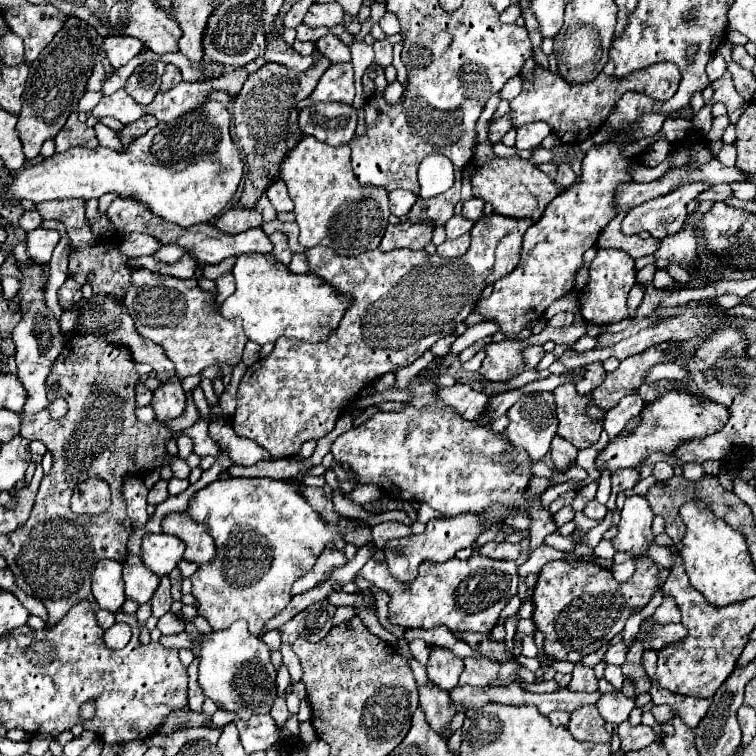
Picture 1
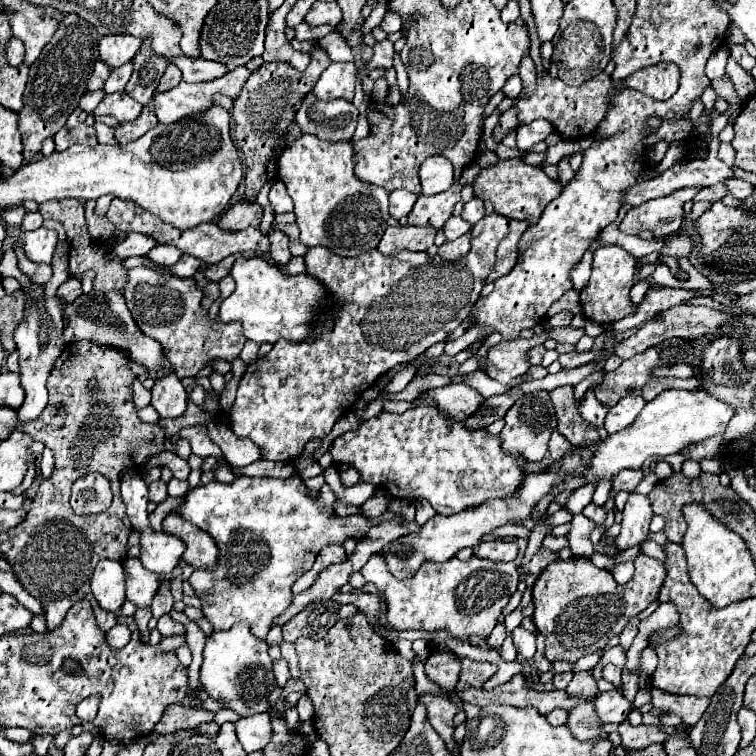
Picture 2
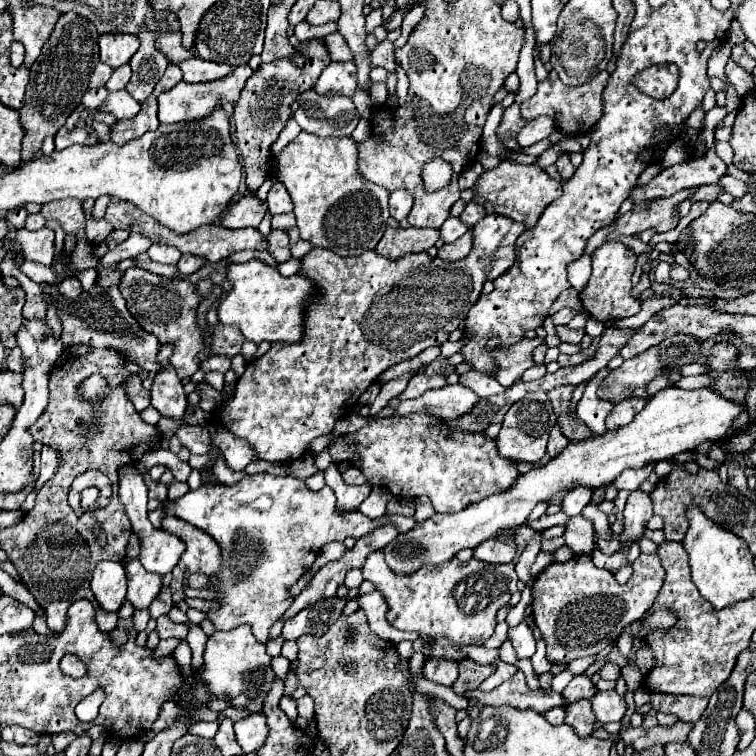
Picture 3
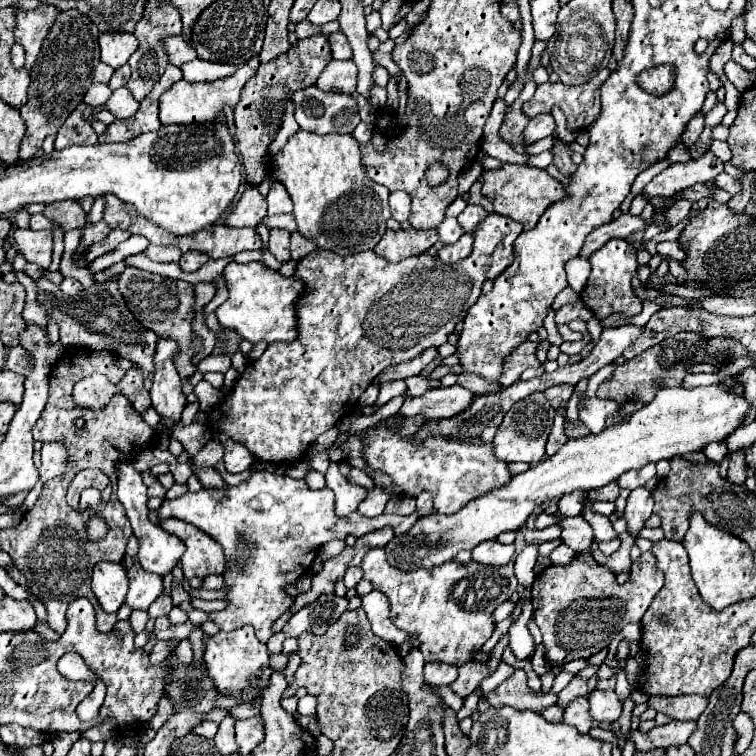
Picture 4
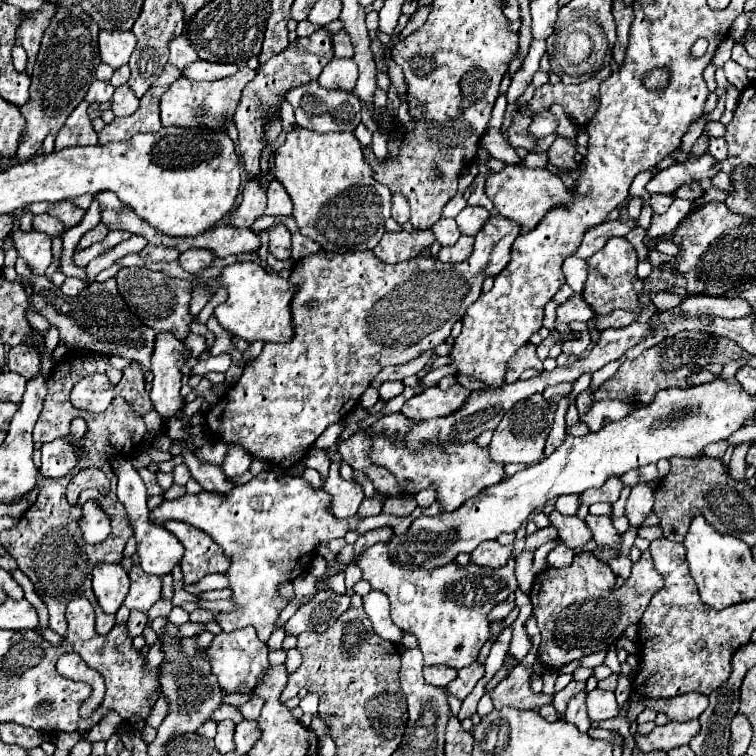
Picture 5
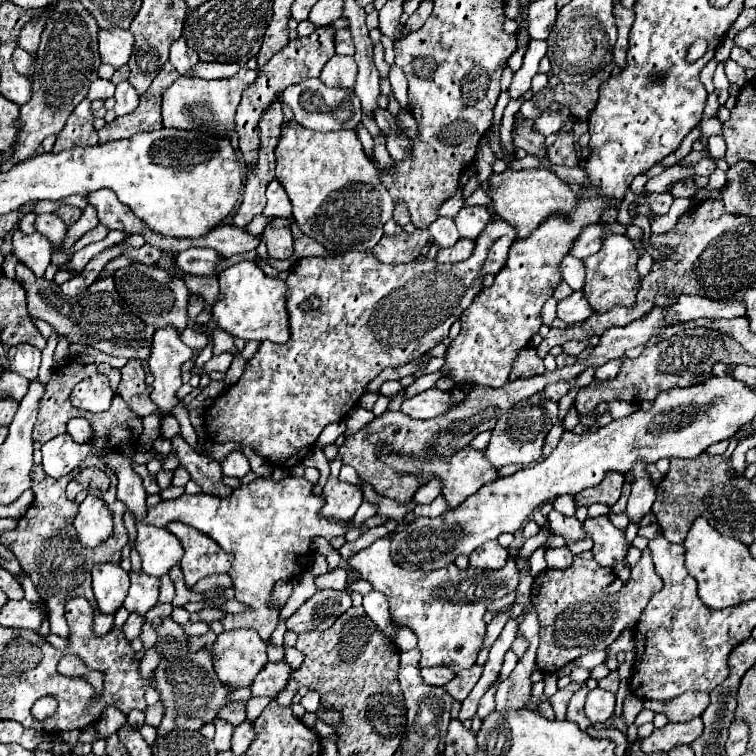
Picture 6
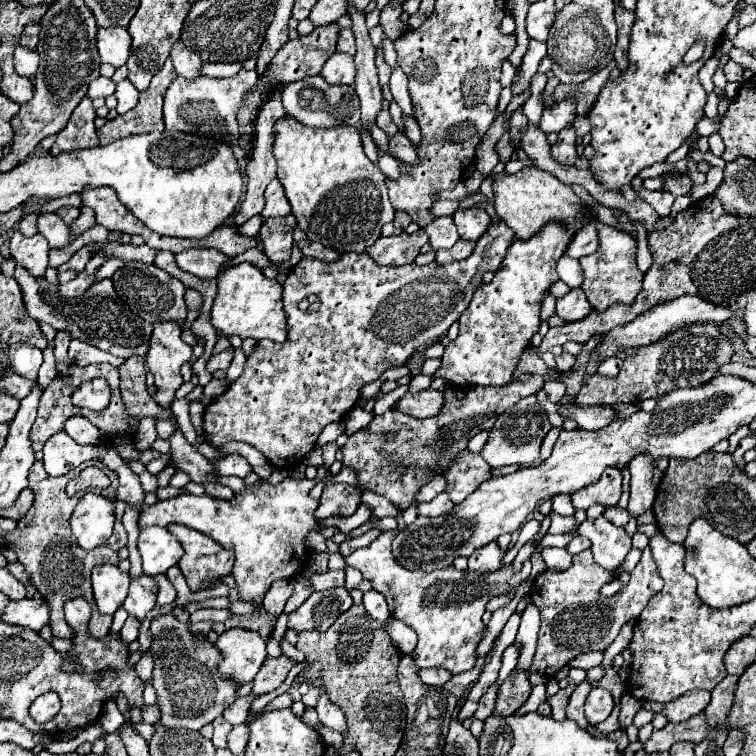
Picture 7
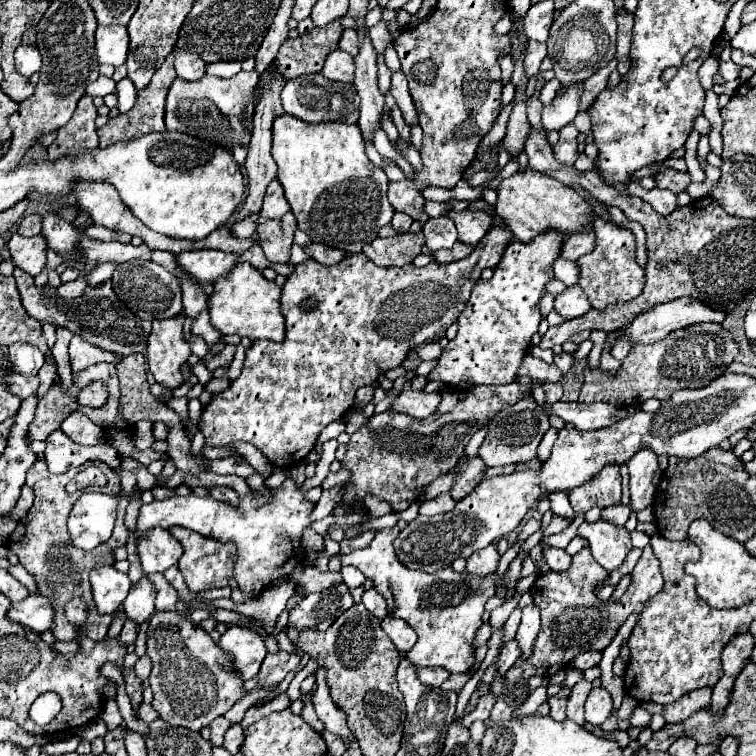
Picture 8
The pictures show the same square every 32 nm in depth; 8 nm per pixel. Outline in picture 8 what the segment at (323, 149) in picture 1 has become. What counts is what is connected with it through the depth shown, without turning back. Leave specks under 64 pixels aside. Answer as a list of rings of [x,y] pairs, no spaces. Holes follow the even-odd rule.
[[[290,114],[274,120],[272,156],[278,164],[278,180],[286,192],[298,228],[304,230],[312,242],[346,252],[362,252],[366,244],[378,238],[378,230],[394,216],[388,202],[388,178],[382,168],[374,166],[364,152],[364,138],[358,126],[352,124],[304,124]]]

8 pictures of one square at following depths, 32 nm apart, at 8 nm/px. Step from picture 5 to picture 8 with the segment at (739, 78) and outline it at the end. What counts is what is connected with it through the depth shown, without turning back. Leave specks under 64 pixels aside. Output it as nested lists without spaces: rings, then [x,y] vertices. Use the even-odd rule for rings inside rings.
[[[728,60],[728,62],[720,62],[718,72],[724,76],[724,80],[738,80],[738,78],[740,78],[740,66],[734,64],[732,60]]]

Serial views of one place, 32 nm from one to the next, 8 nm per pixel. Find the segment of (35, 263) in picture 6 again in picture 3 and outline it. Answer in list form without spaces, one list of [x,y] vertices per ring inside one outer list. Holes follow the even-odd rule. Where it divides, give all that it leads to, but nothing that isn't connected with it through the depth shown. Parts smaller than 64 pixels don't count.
[[[40,228],[36,232],[30,230],[18,230],[16,232],[16,240],[20,244],[20,250],[24,254],[26,260],[32,262],[40,262],[50,266],[52,258],[54,258],[54,230],[48,228]]]

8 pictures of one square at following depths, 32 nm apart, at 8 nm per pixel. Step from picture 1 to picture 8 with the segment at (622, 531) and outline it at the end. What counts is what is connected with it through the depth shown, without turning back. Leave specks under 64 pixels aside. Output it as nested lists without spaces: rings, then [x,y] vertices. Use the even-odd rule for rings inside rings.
[[[638,452],[628,460],[630,470],[630,510],[640,512],[652,506],[656,488],[652,486],[654,472],[658,470],[658,460],[652,452]]]

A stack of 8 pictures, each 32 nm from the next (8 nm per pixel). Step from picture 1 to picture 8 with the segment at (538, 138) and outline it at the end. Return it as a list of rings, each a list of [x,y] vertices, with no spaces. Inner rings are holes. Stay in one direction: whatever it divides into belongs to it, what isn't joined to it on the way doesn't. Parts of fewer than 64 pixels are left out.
[[[582,82],[572,84],[562,92],[562,96],[554,98],[552,104],[544,106],[542,110],[542,128],[544,130],[560,130],[574,120],[574,116],[578,114],[580,88],[582,88]]]

